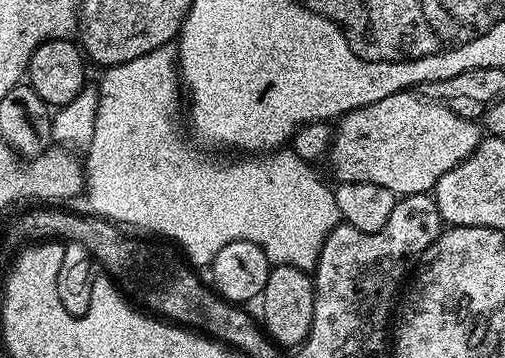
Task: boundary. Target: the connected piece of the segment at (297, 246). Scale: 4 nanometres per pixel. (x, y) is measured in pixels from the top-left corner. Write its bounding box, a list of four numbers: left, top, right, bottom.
[84,44,340,271]

